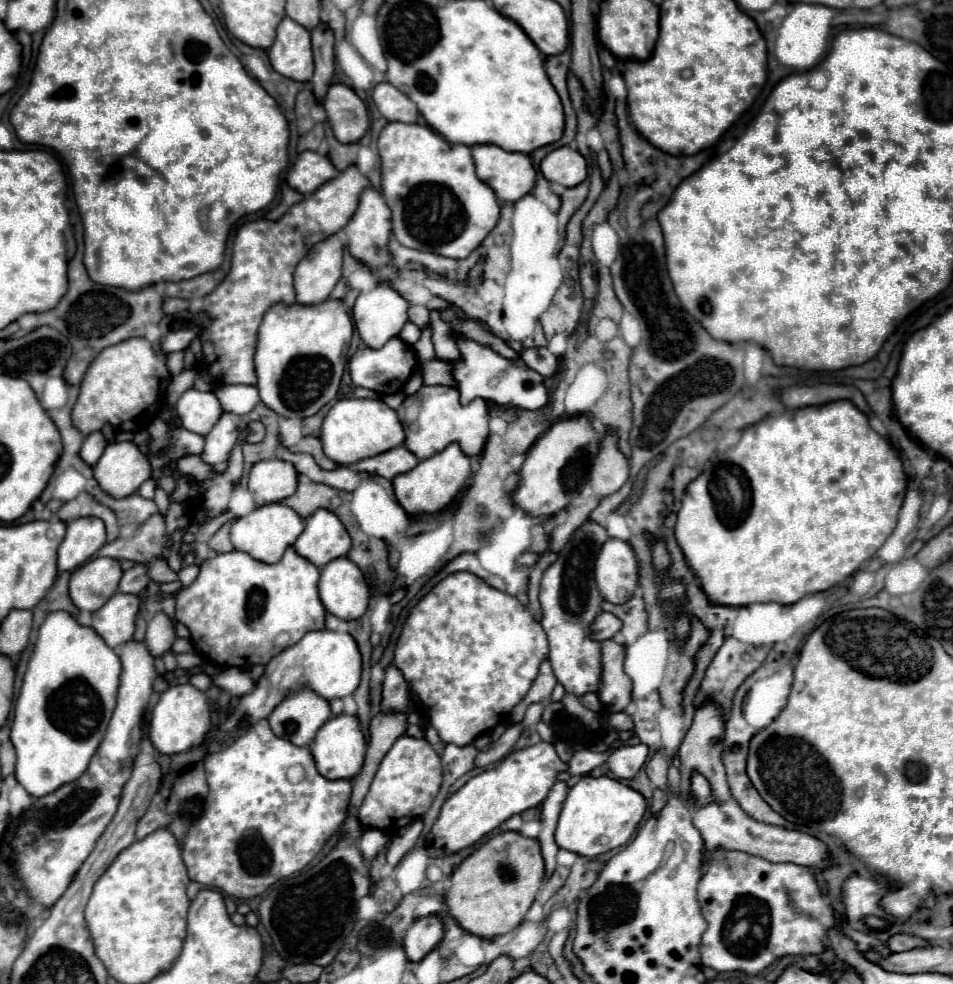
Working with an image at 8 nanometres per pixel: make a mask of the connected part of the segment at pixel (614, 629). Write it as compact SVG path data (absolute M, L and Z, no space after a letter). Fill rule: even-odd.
M599 613L597 619L595 619L595 623L593 623L593 627L591 627L593 639L597 639L597 641L613 639L613 637L619 633L621 625L623 625L623 623L621 623L619 617L615 617L613 613Z

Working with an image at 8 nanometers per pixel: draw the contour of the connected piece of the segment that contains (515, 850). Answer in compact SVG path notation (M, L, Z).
M505 831L477 847L473 855L463 859L461 865L453 869L445 903L449 913L467 933L481 939L493 939L509 933L523 921L535 901L543 877L545 865L539 841L523 837L517 831Z

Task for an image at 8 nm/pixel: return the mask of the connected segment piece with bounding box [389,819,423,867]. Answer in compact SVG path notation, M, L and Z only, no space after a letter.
M417 819L397 833L397 837L393 839L393 843L389 847L389 865L391 867L395 867L403 859L403 855L407 855L415 847L421 829L423 829L423 821Z

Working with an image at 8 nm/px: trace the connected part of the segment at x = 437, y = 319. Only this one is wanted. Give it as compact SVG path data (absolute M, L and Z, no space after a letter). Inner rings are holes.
M431 311L431 329L433 329L433 345L435 345L437 359L443 359L443 361L459 359L459 351L453 341L453 335L459 335L459 333L455 333L451 325L441 319L439 311Z

